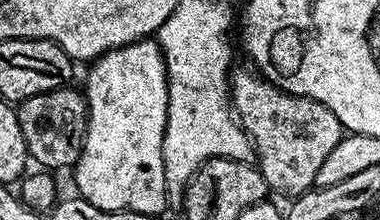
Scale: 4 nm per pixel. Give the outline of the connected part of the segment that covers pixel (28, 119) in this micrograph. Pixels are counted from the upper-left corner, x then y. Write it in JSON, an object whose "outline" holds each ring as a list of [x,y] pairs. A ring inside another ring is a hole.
{"outline":[[[71,88],[50,89],[17,105],[28,158],[47,171],[70,170],[83,154],[83,140],[87,134],[87,99],[80,90],[78,93]]]}

